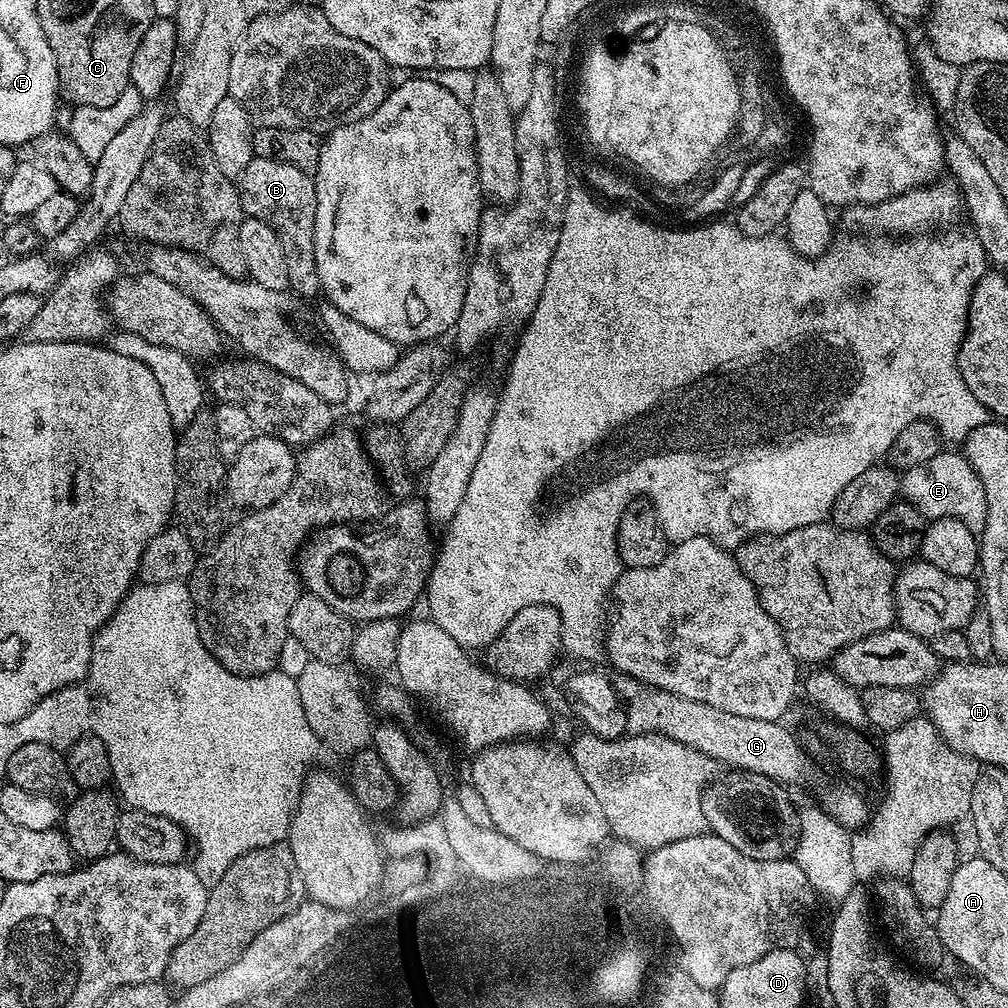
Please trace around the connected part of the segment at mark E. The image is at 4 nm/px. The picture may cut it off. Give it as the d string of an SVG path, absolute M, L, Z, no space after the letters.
M941 450L934 458L922 462L922 466L903 469L900 476L900 496L915 506L929 521L954 518L977 534L986 526L986 491L970 461L959 451Z

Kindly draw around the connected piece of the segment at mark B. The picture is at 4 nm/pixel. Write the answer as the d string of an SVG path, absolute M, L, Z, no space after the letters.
M252 157L250 166L242 170L235 181L240 196L240 208L247 218L265 220L278 234L282 251L286 254L286 270L290 273L289 289L297 297L320 296L318 258L314 254L314 222L316 221L316 181L298 166L274 162L274 158Z

